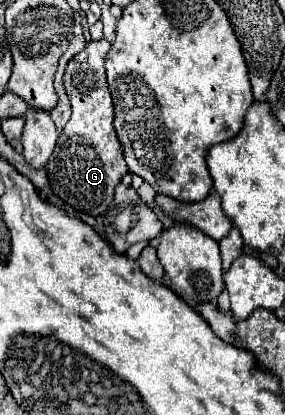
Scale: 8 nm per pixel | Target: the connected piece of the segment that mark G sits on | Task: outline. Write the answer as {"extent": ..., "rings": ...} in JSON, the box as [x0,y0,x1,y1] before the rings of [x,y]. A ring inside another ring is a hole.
{"extent":[46,39,130,217],"rings":[[[106,39],[88,41],[86,47],[70,59],[64,73],[64,87],[72,103],[72,115],[60,133],[50,161],[46,163],[48,183],[54,195],[66,205],[72,205],[72,209],[92,217],[98,217],[108,209],[116,185],[126,173],[130,173],[112,125],[114,107],[104,69],[104,57],[108,51],[110,43]]]}

